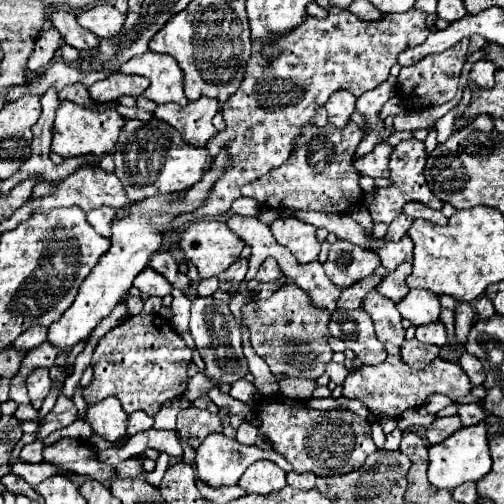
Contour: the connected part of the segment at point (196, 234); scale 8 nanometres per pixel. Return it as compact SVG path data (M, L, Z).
M220 220L192 222L180 234L182 254L198 268L202 278L218 276L238 260L244 242Z

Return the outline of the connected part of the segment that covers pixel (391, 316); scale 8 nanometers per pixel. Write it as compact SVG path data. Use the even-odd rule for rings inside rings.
M372 290L368 292L368 298L364 298L362 308L372 316L376 338L380 342L390 342L398 346L404 342L404 328L400 324L402 316L390 298L384 298L376 290Z

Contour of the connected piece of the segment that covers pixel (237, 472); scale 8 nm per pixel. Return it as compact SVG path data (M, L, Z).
M208 434L208 438L204 438L204 442L196 448L196 470L198 470L198 478L210 486L232 486L240 480L240 476L244 474L244 470L256 462L256 460L266 459L274 462L280 468L284 468L286 472L293 470L287 460L273 449L262 450L258 446L246 446L240 444L238 440L230 440L224 434Z

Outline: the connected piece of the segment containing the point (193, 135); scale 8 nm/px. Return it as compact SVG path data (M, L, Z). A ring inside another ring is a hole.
M198 98L196 102L188 102L186 106L162 104L156 108L154 116L182 132L188 144L204 146L218 132L212 124L212 118L218 110L220 102L216 102L214 98Z

